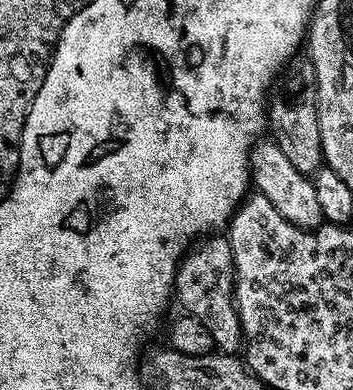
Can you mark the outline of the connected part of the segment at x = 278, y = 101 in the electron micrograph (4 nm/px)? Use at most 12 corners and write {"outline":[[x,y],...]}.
{"outline":[[293,58],[266,104],[298,173],[325,166],[311,58]]}

